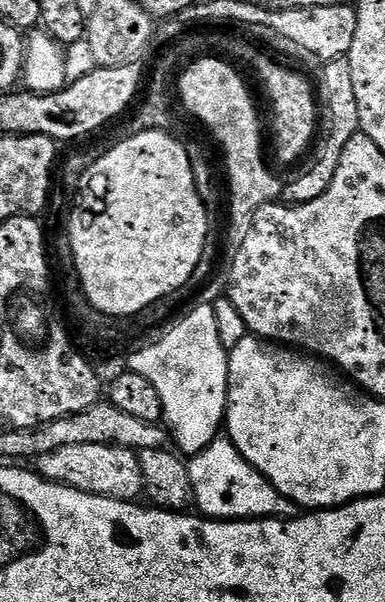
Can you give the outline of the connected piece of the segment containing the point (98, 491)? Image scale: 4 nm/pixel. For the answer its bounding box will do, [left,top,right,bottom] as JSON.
[35,443,146,500]

